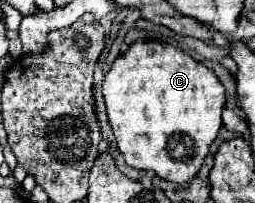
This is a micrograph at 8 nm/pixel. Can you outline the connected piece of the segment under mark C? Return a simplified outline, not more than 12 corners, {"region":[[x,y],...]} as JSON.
{"region":[[140,39],[104,101],[130,167],[190,183],[222,127],[224,85]]}

